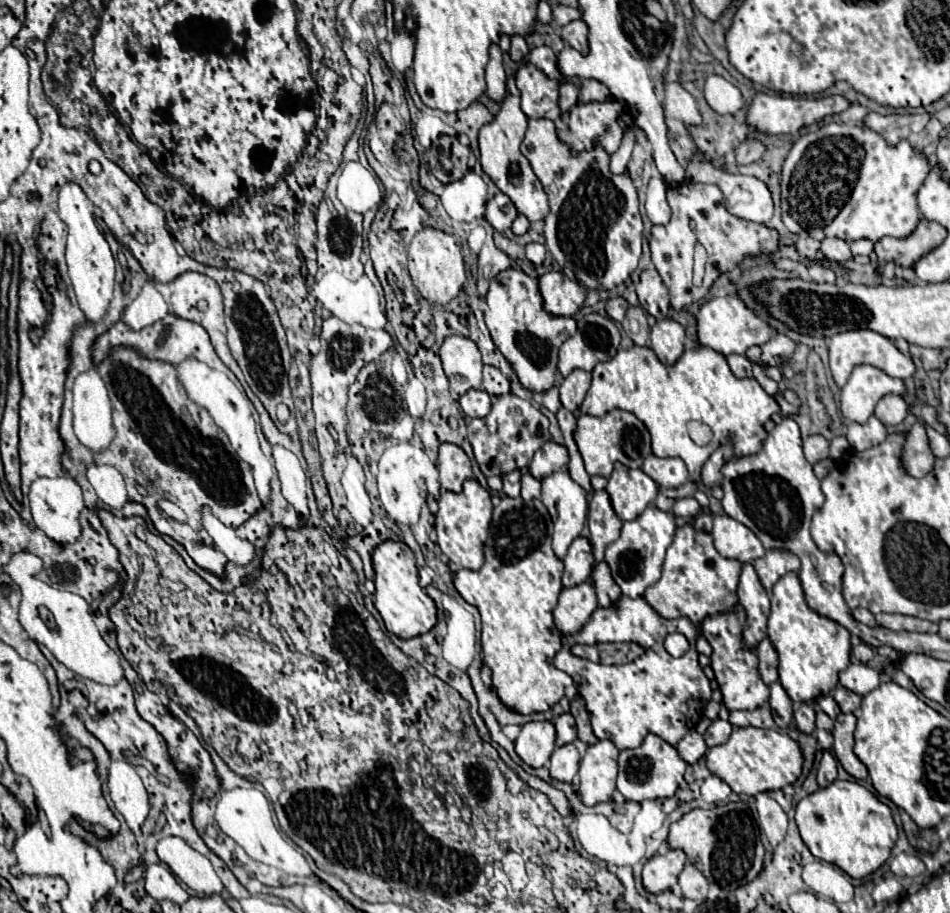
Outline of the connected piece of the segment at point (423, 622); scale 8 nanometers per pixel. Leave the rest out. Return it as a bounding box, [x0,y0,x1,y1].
[372,541,438,639]

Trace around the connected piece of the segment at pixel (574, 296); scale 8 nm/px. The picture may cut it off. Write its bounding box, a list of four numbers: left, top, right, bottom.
[540,273,586,315]

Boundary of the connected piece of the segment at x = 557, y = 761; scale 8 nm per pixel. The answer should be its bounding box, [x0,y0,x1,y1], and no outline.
[550,743,580,783]

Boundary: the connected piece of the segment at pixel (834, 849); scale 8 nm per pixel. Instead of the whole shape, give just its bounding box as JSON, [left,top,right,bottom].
[796,779,898,879]

